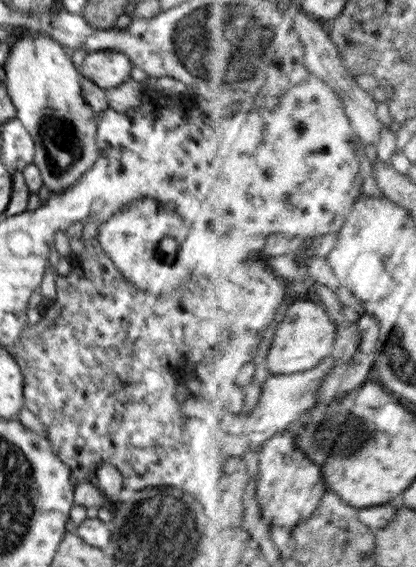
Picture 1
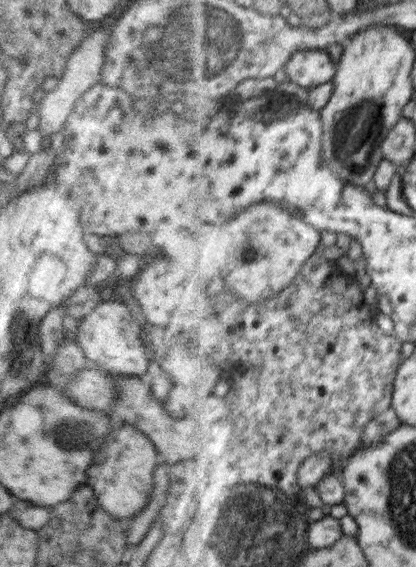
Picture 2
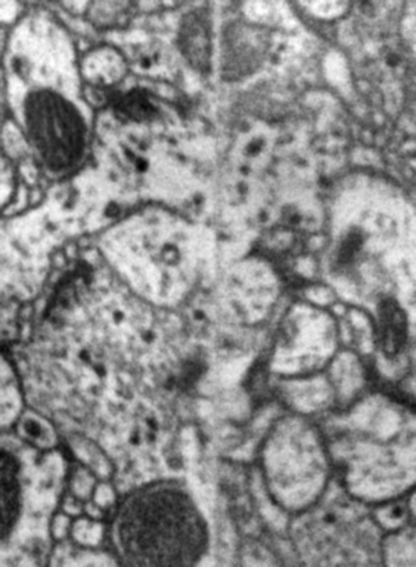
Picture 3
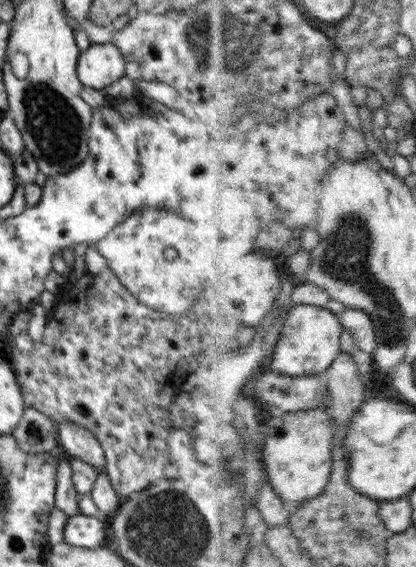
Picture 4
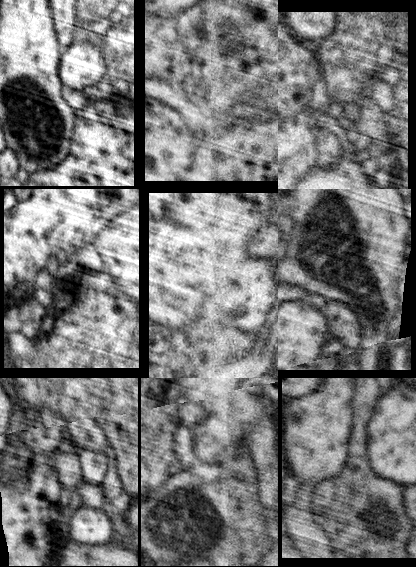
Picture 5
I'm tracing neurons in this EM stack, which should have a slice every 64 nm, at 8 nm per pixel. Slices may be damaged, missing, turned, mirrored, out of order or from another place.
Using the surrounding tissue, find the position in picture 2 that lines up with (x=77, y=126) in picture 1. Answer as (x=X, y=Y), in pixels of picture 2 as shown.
(x=338, y=126)

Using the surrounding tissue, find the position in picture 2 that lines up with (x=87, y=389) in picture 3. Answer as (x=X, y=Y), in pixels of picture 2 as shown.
(x=328, y=389)

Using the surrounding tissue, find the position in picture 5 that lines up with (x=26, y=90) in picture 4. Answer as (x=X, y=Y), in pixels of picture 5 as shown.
(x=10, y=90)

